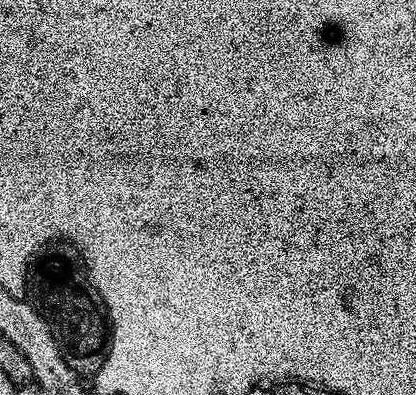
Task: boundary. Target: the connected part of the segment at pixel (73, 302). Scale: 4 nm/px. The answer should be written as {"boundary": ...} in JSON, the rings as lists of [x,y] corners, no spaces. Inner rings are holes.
{"boundary":[[[53,244],[39,261],[34,269],[34,289],[36,285],[37,293],[37,297],[34,297],[35,304],[52,329],[54,339],[69,367],[78,375],[95,375],[106,359],[110,340],[104,301],[92,286],[84,262],[71,244]]]}

